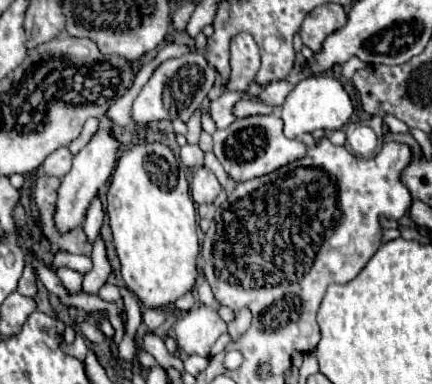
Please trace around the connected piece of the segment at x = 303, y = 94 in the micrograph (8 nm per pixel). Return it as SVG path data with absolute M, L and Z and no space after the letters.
M330 74L310 76L298 82L294 90L286 96L286 102L282 104L282 110L280 110L280 116L284 122L284 134L288 138L300 138L302 134L314 132L316 128L338 130L346 126L352 114L354 114L354 106L352 106L348 92L342 88L340 80Z

